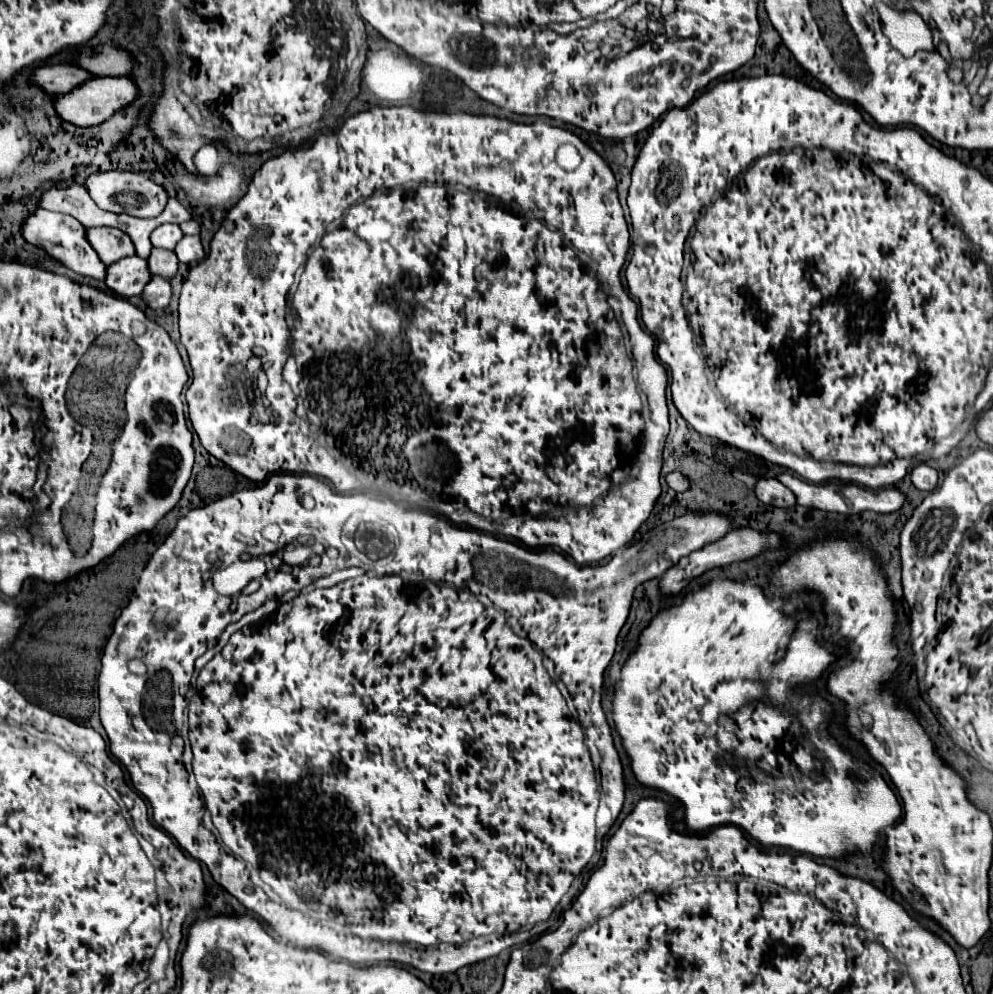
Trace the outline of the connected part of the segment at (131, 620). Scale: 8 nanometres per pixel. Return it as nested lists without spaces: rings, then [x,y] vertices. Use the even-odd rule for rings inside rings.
[[[273,474],[263,486],[259,486],[255,490],[243,490],[243,492],[225,496],[221,500],[215,500],[215,502],[203,506],[203,508],[195,508],[185,518],[181,518],[179,524],[175,526],[175,530],[157,548],[157,552],[151,556],[145,570],[141,572],[139,584],[133,592],[133,598],[129,600],[129,604],[121,612],[121,616],[117,618],[117,622],[113,626],[113,634],[103,650],[101,672],[99,672],[99,680],[97,680],[99,682],[99,690],[97,690],[99,717],[107,736],[109,736],[111,754],[127,768],[133,786],[151,802],[153,818],[159,822],[159,826],[165,828],[181,844],[181,848],[185,848],[195,860],[207,864],[209,872],[213,874],[213,880],[217,884],[221,884],[229,894],[233,894],[237,900],[241,900],[249,912],[253,912],[259,918],[263,918],[265,922],[269,922],[281,938],[285,938],[293,944],[297,938],[299,946],[303,946],[303,948],[311,948],[311,946],[321,948],[335,958],[343,958],[353,964],[361,964],[361,966],[369,966],[373,962],[399,962],[399,964],[409,964],[409,966],[413,966],[421,972],[429,972],[429,974],[455,972],[461,966],[497,956],[503,948],[513,946],[513,942],[515,942],[513,934],[523,926],[527,926],[527,928],[533,926],[529,930],[523,930],[523,934],[531,934],[531,936],[543,934],[547,928],[545,928],[545,924],[537,924],[537,922],[545,922],[551,916],[555,904],[569,890],[575,874],[579,874],[581,868],[591,860],[593,850],[595,850],[596,837],[603,838],[609,832],[609,828],[613,826],[617,814],[623,808],[625,782],[623,782],[621,760],[619,760],[619,754],[613,746],[611,728],[609,728],[607,718],[601,708],[601,684],[603,684],[603,672],[605,672],[607,664],[611,662],[615,646],[617,646],[617,634],[627,620],[631,600],[633,600],[633,590],[649,578],[663,576],[683,556],[689,556],[691,552],[701,550],[703,546],[721,540],[735,526],[733,526],[733,518],[723,512],[687,512],[679,518],[663,522],[661,526],[655,526],[637,544],[615,554],[607,564],[575,566],[575,562],[571,562],[567,556],[555,552],[553,548],[531,550],[531,548],[519,546],[515,542],[509,542],[509,540],[503,540],[503,538],[497,538],[491,534],[481,534],[477,530],[453,526],[445,518],[423,512],[421,508],[397,504],[397,502],[393,502],[385,496],[379,496],[379,494],[371,494],[371,492],[363,490],[351,493],[347,494],[347,498],[343,498],[343,494],[337,494],[329,484],[325,484],[313,476]],[[303,494],[309,494],[309,496],[313,496],[312,499],[315,498],[314,508],[309,510],[302,506],[301,502],[307,498]],[[363,510],[375,512],[379,518],[393,524],[399,534],[399,546],[395,550],[395,558],[387,566],[385,576],[355,578],[365,574],[365,571],[360,567],[350,567],[321,577],[321,580],[311,585],[312,590],[316,586],[333,586],[333,588],[317,588],[309,594],[299,594],[291,602],[281,604],[277,610],[271,609],[272,602],[269,601],[255,611],[244,615],[239,621],[233,624],[229,622],[231,598],[219,596],[213,590],[211,582],[203,580],[205,572],[213,572],[217,568],[229,566],[237,560],[243,560],[245,556],[251,556],[251,558],[257,556],[257,552],[253,550],[253,546],[257,546],[257,544],[253,544],[253,540],[255,540],[253,536],[261,536],[261,530],[267,524],[279,524],[283,530],[279,542],[275,542],[275,552],[291,542],[299,542],[303,536],[323,538],[325,546],[341,544],[341,540],[337,536],[343,532],[343,526],[331,526],[331,530],[323,530],[323,520],[343,520],[343,514],[345,514],[343,522],[347,522],[349,514],[363,512]],[[247,536],[251,536],[251,542],[243,540]],[[399,572],[413,572],[413,574],[421,574],[425,578],[423,580],[417,578],[415,582],[407,582],[407,576],[401,576]],[[485,596],[489,600],[489,606],[485,606],[481,602],[481,598],[485,598]],[[264,616],[267,616],[267,626],[263,626],[261,621]],[[513,620],[517,620],[517,624],[525,632],[523,638],[511,628]],[[131,658],[139,658],[145,662],[147,672],[143,676],[129,672],[127,662]],[[543,658],[549,658],[555,664],[555,674],[567,686],[567,690],[575,702],[577,720],[571,716],[571,712],[565,704],[565,698],[561,696],[555,680],[549,676],[549,672],[543,664]],[[191,680],[193,692],[189,694],[189,740],[191,740],[191,748],[193,748],[193,772],[195,772],[195,778],[197,778],[197,784],[199,784],[203,796],[201,796],[199,788],[193,782],[189,782],[189,772],[183,766],[181,756],[185,750],[185,742],[181,736],[181,726],[177,726],[177,714],[175,714],[175,712],[185,712],[185,708],[187,708],[185,696],[187,696],[187,690],[191,688]],[[587,746],[595,748],[601,756],[599,770],[597,770],[601,798],[599,798],[597,790],[595,768],[591,766],[591,758],[587,758]],[[205,808],[211,812],[211,818],[215,822],[215,828],[217,828],[221,840],[239,858],[235,858],[233,854],[227,854],[223,850],[223,846],[215,840],[213,832],[203,826]],[[241,858],[257,868],[259,878],[271,888],[269,892],[265,892],[265,888],[259,888],[251,882],[249,872],[247,872]]]

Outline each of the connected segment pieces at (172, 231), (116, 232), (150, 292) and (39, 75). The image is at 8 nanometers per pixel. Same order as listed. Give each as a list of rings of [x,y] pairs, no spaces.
[[[161,224],[161,226],[151,234],[151,244],[153,244],[155,248],[173,250],[181,238],[183,238],[183,232],[181,232],[179,224]]]
[[[89,228],[87,240],[99,254],[101,262],[107,266],[135,254],[135,246],[131,238],[119,228]]]
[[[153,276],[151,282],[145,286],[141,296],[143,296],[143,300],[147,302],[149,308],[155,308],[155,310],[165,308],[169,304],[169,300],[171,300],[169,280],[165,280],[161,276]]]
[[[55,64],[55,66],[41,66],[33,72],[31,82],[39,84],[49,94],[69,94],[71,90],[79,88],[83,82],[95,78],[89,70],[71,66],[71,64]]]

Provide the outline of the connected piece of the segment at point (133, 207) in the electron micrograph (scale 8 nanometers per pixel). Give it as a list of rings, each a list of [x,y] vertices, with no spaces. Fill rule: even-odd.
[[[99,172],[87,178],[87,190],[91,194],[91,198],[95,198],[95,202],[99,204],[99,208],[103,210],[111,210],[115,214],[135,214],[139,218],[155,218],[157,214],[163,212],[163,208],[167,206],[167,192],[163,186],[151,182],[149,178],[145,178],[143,174],[135,174],[135,172]]]

